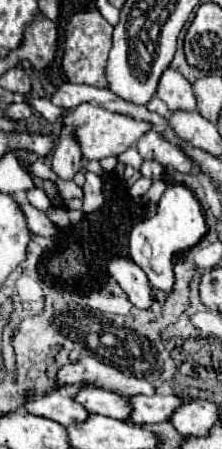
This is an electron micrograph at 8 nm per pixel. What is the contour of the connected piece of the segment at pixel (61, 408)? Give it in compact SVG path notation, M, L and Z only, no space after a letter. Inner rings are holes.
M51 390L45 394L31 394L23 402L23 406L29 414L49 418L49 420L59 422L63 426L69 426L73 422L81 422L89 416L89 412L81 404L77 404L71 396L67 396L59 390Z

